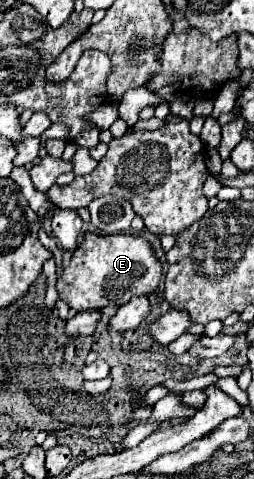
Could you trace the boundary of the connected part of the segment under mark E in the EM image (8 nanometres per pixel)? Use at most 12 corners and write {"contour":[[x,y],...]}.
{"contour":[[86,232],[60,274],[76,312],[156,292],[144,238]]}

